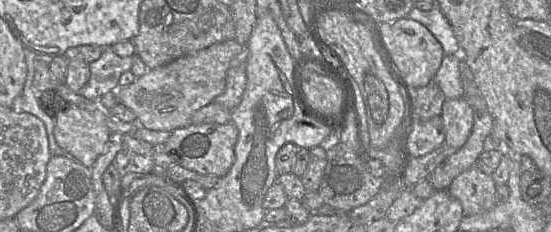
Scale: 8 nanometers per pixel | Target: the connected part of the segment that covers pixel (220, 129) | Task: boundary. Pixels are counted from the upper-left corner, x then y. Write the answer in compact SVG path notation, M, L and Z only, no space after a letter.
M229 122L227 124L200 124L177 128L171 132L166 142L166 152L176 164L195 171L201 175L224 177L235 161L235 145L238 140L238 129Z

